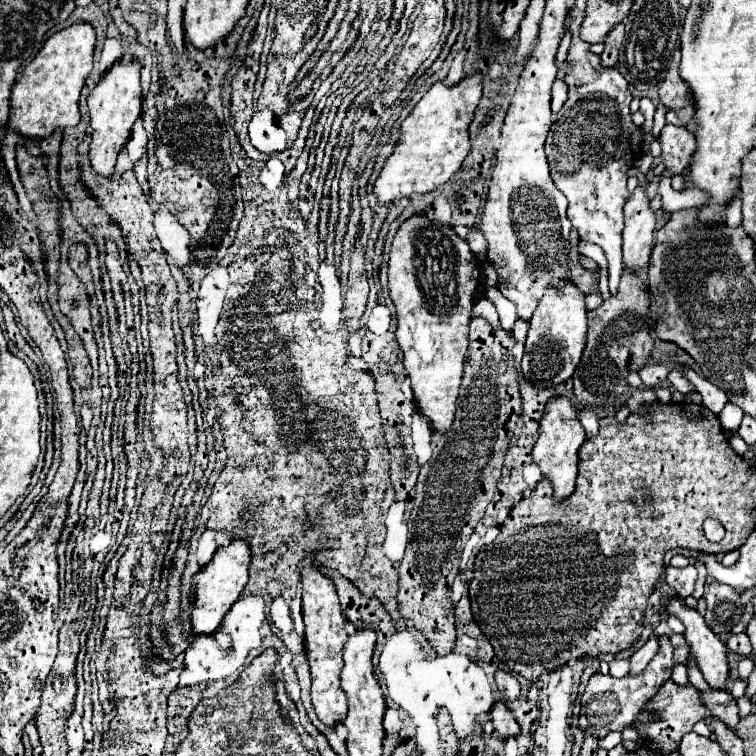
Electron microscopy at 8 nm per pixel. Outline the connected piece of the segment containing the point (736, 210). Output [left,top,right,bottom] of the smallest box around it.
[726,196,742,227]

